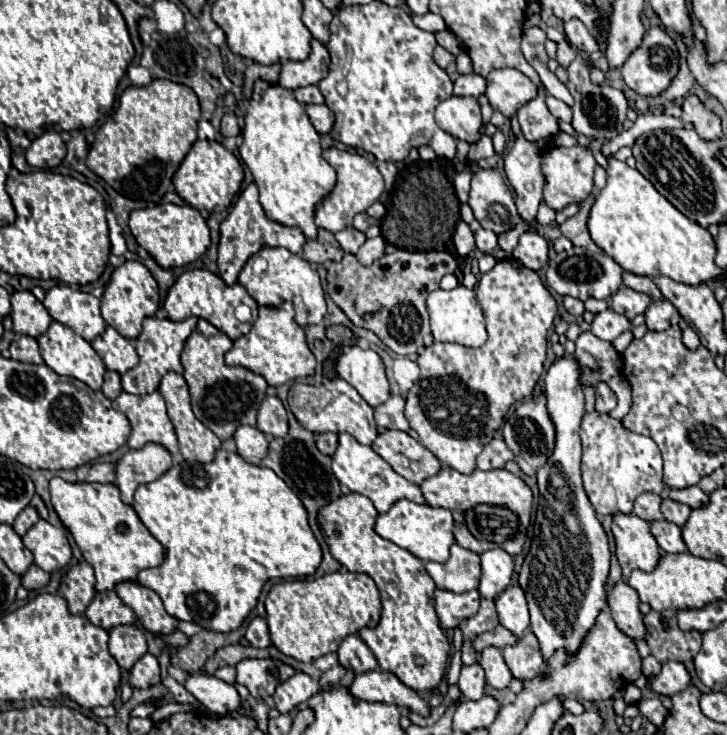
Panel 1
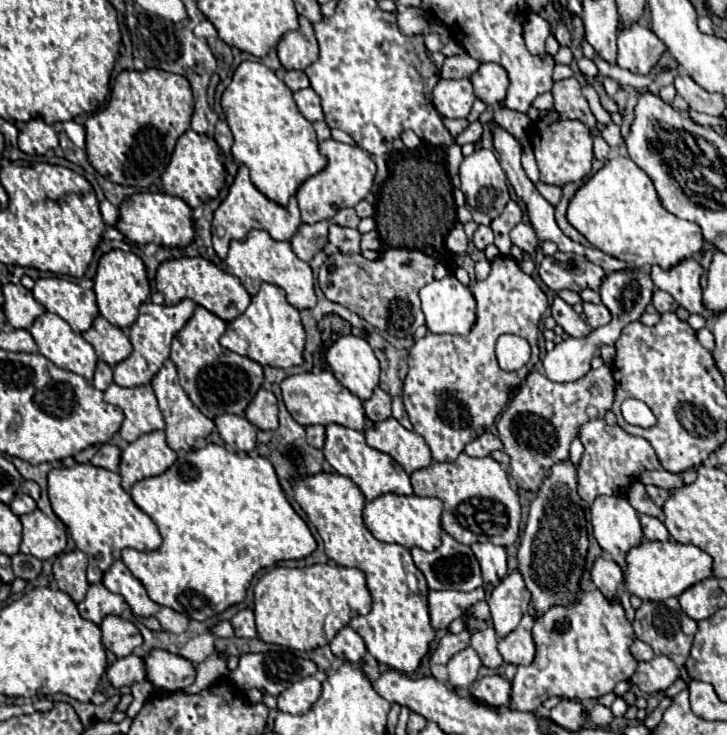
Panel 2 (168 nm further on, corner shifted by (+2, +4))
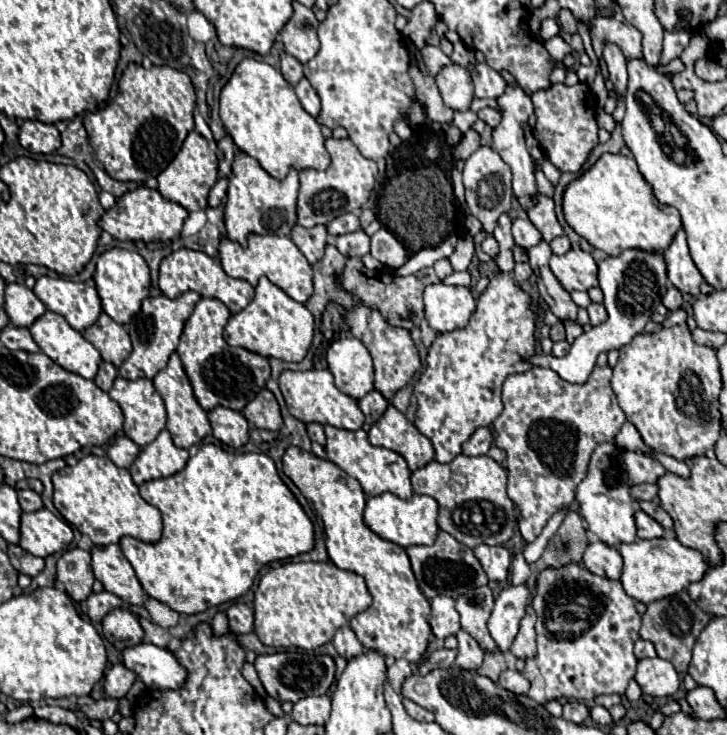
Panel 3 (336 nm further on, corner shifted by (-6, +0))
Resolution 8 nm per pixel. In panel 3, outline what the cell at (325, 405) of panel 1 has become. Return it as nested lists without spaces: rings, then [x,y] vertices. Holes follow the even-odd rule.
[[[283,370],[279,376],[279,388],[281,394],[285,398],[285,404],[289,408],[289,412],[309,424],[309,422],[319,422],[319,424],[331,424],[335,428],[345,428],[345,430],[359,430],[365,422],[363,412],[357,406],[357,400],[353,400],[351,396],[343,394],[337,390],[337,386],[333,384],[333,376],[329,370]]]

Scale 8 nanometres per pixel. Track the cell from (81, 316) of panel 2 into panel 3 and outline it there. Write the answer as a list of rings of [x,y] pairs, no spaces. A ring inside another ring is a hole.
[[[37,278],[33,292],[45,304],[45,308],[61,314],[75,330],[83,332],[101,314],[101,300],[97,290],[65,278]]]

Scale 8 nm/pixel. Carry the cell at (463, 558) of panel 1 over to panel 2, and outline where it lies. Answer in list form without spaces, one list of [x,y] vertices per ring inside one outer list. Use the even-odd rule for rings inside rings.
[[[449,534],[441,536],[441,546],[433,552],[425,552],[421,548],[411,548],[415,566],[425,574],[427,584],[431,590],[459,590],[459,592],[471,592],[479,586],[483,586],[481,580],[481,570],[477,564],[477,558],[473,554],[473,550],[465,544],[459,544],[457,540],[453,540]]]

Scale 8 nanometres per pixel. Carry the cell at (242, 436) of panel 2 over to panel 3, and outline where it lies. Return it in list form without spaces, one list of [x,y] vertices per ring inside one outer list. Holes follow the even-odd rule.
[[[213,408],[213,412],[207,412],[207,418],[211,422],[213,436],[225,446],[241,448],[249,440],[249,424],[241,412],[231,408]]]

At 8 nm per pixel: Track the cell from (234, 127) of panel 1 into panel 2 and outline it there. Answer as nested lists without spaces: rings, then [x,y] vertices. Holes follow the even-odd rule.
[[[225,120],[217,122],[217,126],[215,126],[215,140],[217,140],[221,152],[225,156],[229,156],[231,154],[231,144],[233,144],[233,134],[231,134],[231,130],[229,130]]]

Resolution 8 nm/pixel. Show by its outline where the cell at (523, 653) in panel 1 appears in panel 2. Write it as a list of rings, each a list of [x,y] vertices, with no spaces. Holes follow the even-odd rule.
[[[525,614],[519,626],[499,640],[499,654],[507,664],[525,666],[531,664],[535,658],[535,642],[533,642],[533,616]]]

